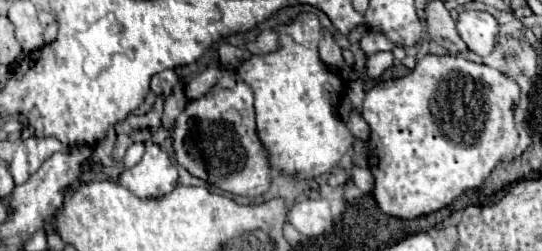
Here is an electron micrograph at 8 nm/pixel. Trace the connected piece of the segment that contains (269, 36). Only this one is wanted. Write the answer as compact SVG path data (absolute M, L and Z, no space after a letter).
M271 30L261 32L255 42L247 44L247 50L251 54L269 54L269 52L275 52L277 48L279 48L279 36L277 32L271 32Z

